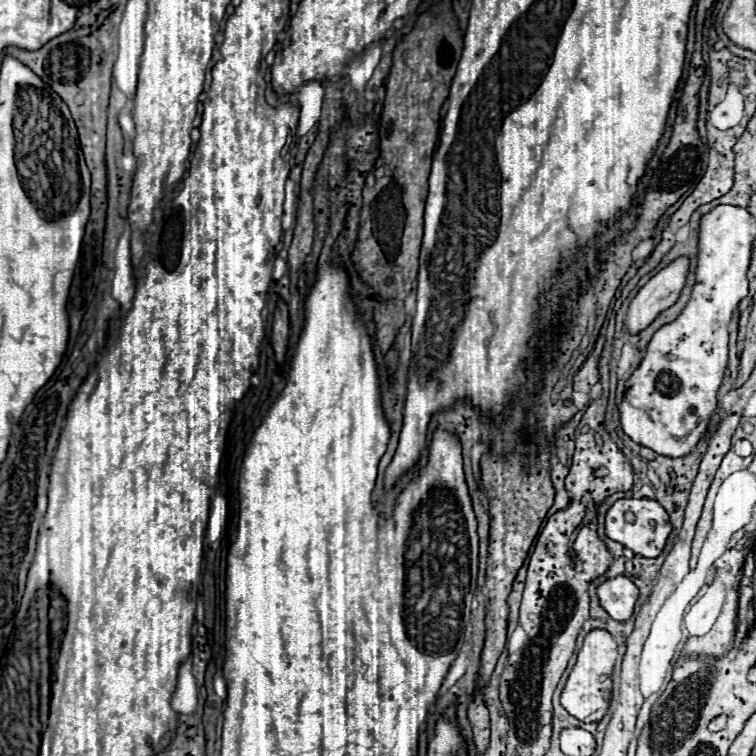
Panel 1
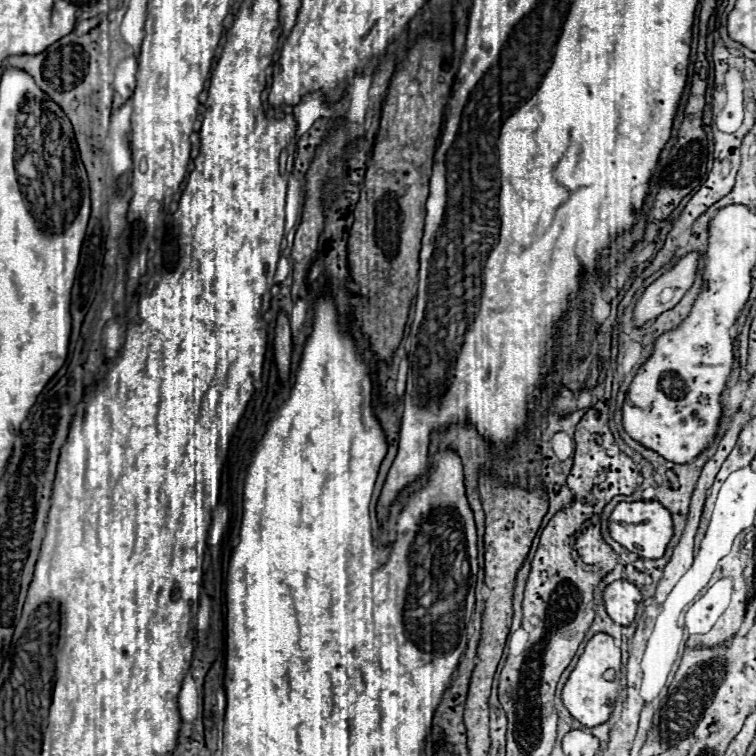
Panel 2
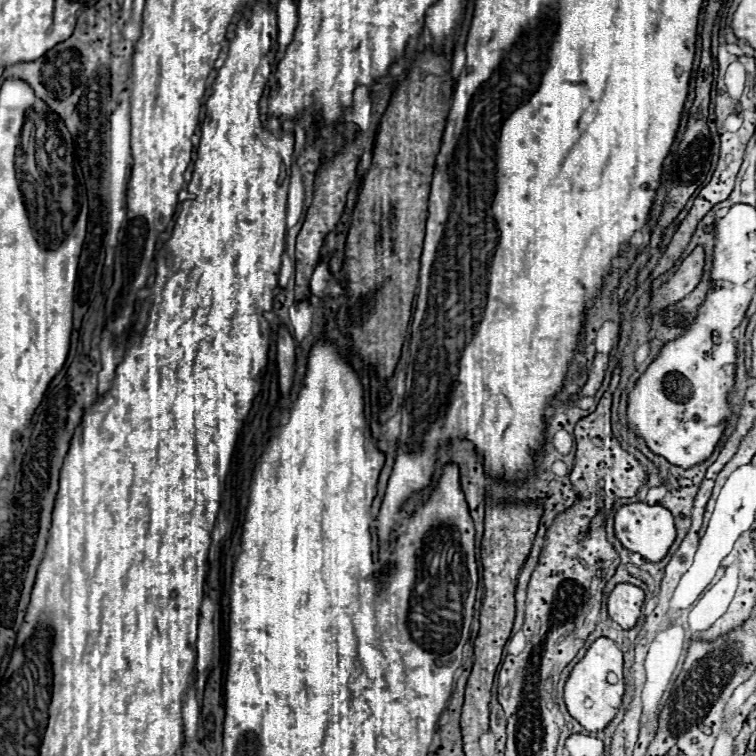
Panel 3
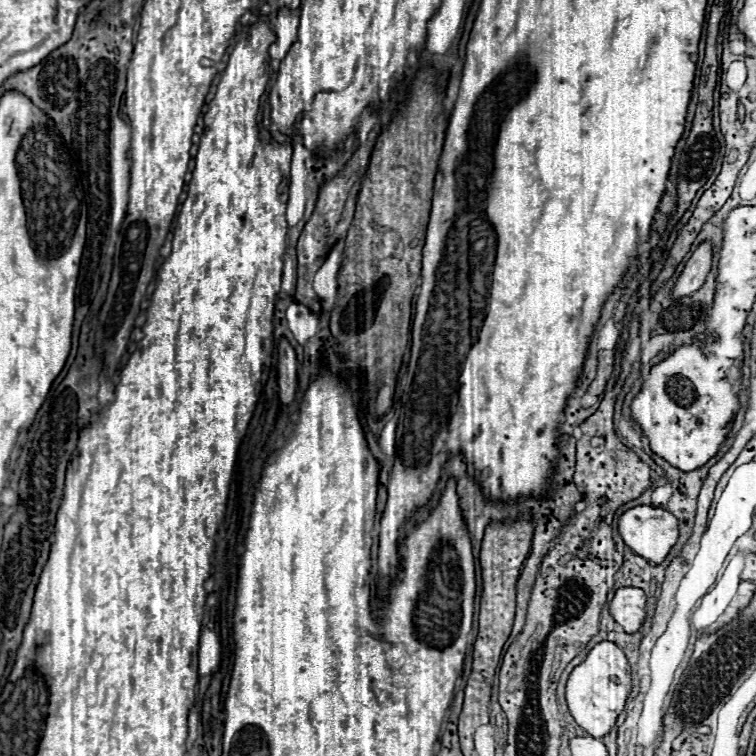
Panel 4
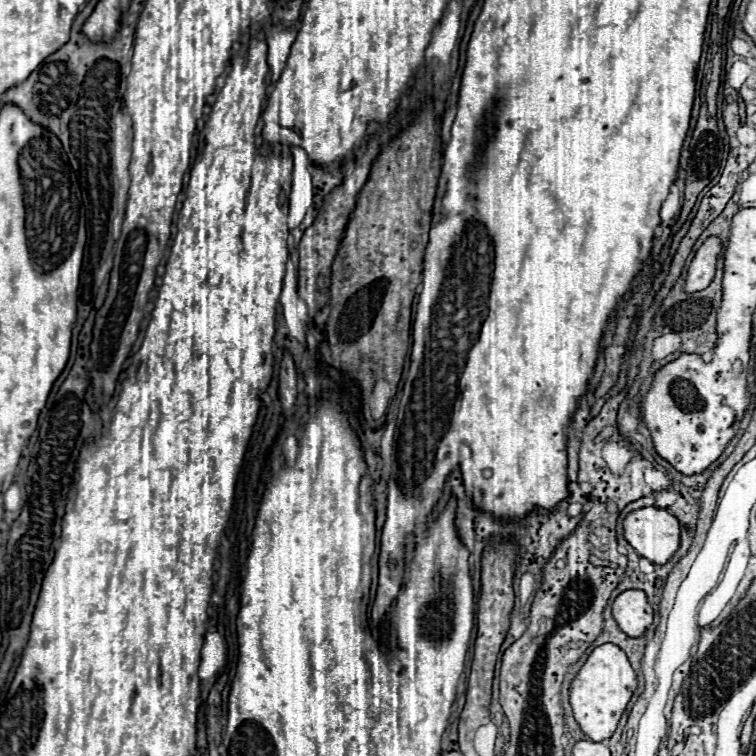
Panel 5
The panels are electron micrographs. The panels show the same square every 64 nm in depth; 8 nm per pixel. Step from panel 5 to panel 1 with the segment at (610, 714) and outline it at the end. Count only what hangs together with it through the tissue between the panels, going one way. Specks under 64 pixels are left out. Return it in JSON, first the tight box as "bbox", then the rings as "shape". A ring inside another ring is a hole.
{"bbox":[562,630,618,724],"shape":[[[592,630],[586,638],[584,644],[578,652],[578,660],[576,666],[572,668],[568,682],[562,690],[562,706],[578,720],[590,724],[590,722],[600,722],[610,706],[610,690],[612,690],[612,680],[600,680],[600,676],[604,674],[612,674],[614,664],[616,664],[616,656],[618,656],[618,646],[614,642],[614,638],[606,632],[606,630]]]}

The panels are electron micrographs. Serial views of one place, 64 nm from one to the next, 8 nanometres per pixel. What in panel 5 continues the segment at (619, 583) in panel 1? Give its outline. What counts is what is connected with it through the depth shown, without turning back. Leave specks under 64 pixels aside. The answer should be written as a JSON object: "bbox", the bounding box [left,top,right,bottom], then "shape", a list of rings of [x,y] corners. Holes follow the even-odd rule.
{"bbox":[612,590,654,638],"shape":[[[642,590],[622,592],[612,606],[612,614],[614,614],[620,630],[632,638],[644,636],[644,632],[654,622],[654,610],[648,604],[648,598]]]}

